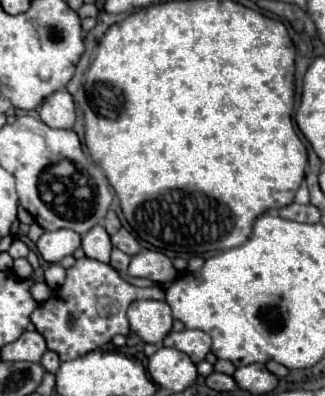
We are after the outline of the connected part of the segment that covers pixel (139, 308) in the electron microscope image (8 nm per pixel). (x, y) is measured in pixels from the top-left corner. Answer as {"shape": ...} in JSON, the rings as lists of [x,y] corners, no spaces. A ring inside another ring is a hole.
{"shape":[[[133,301],[127,309],[127,319],[143,343],[153,345],[161,345],[163,337],[173,327],[171,307],[165,301]]]}

